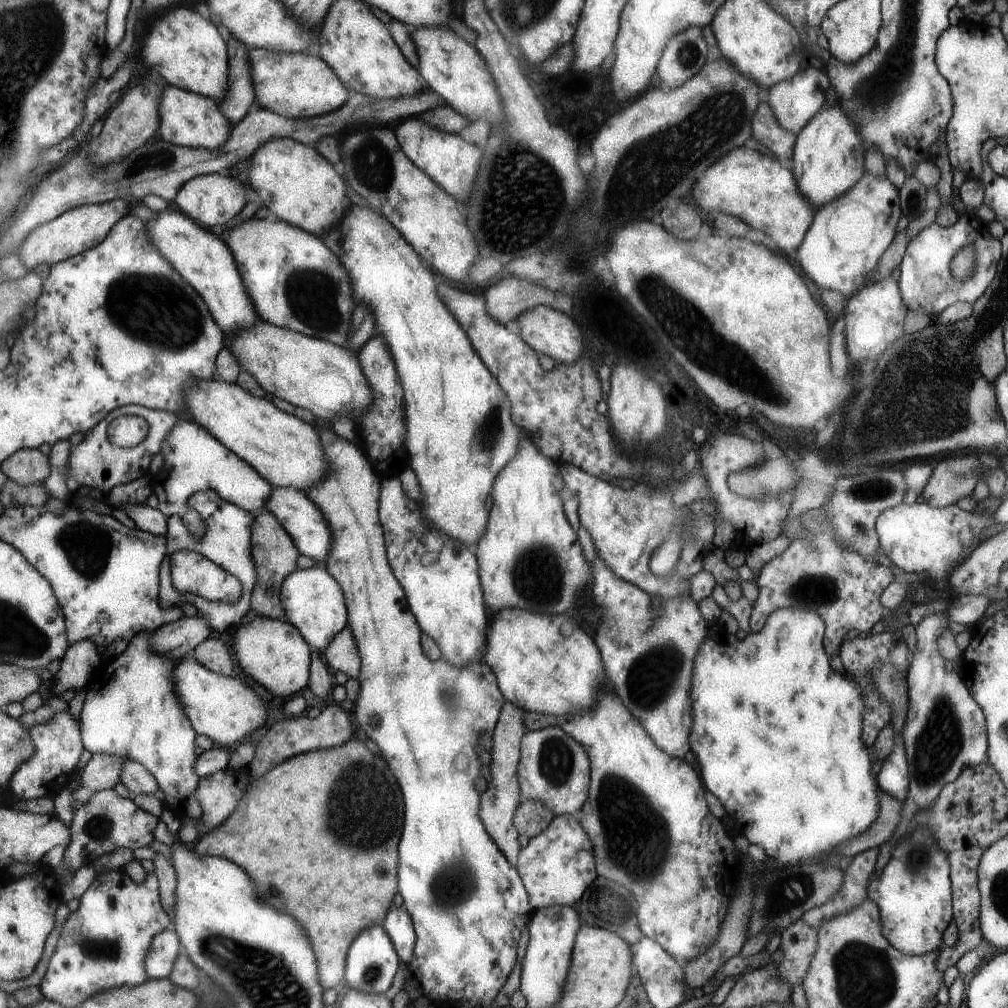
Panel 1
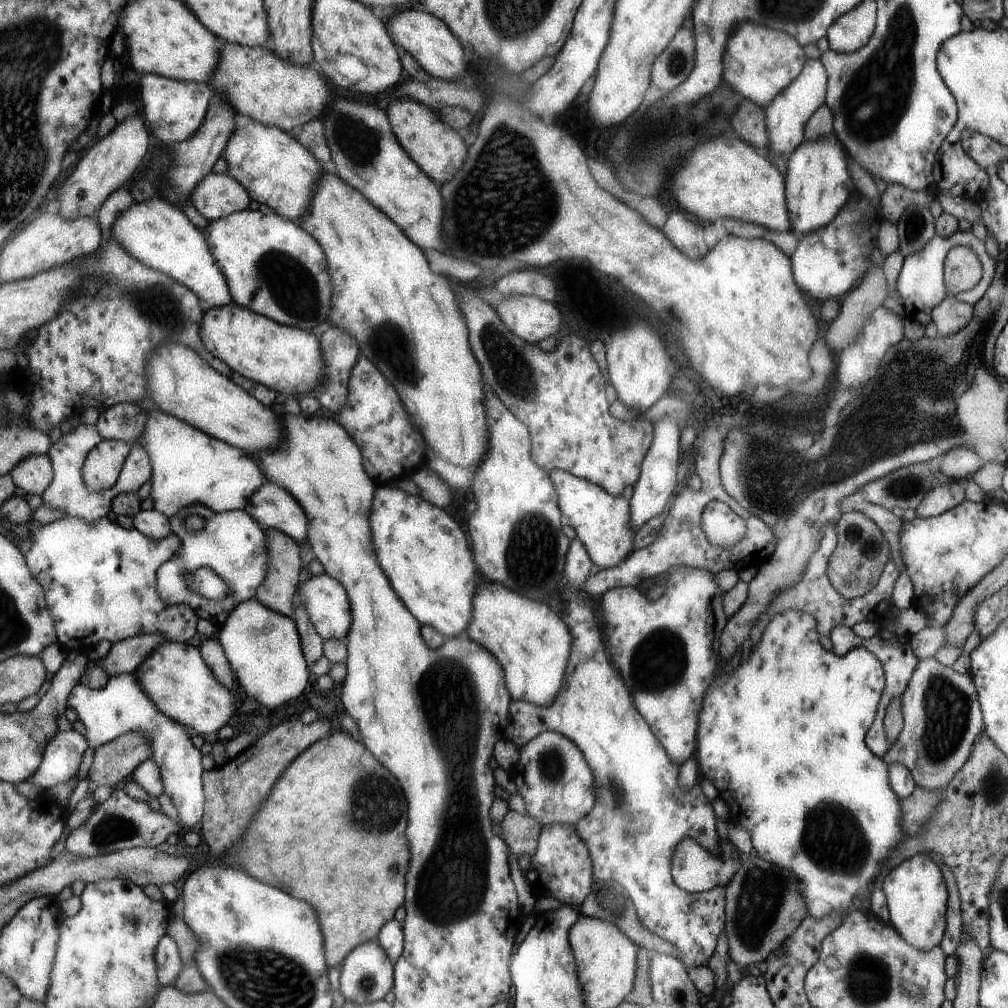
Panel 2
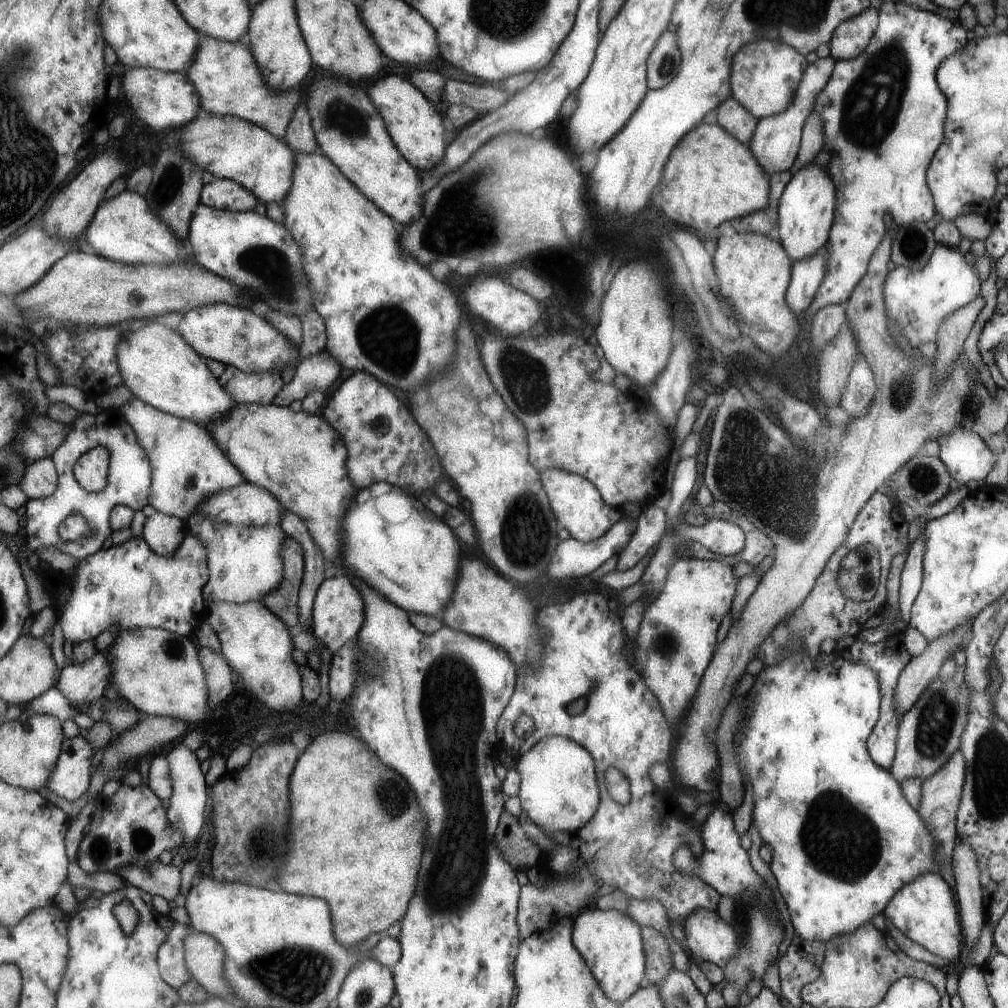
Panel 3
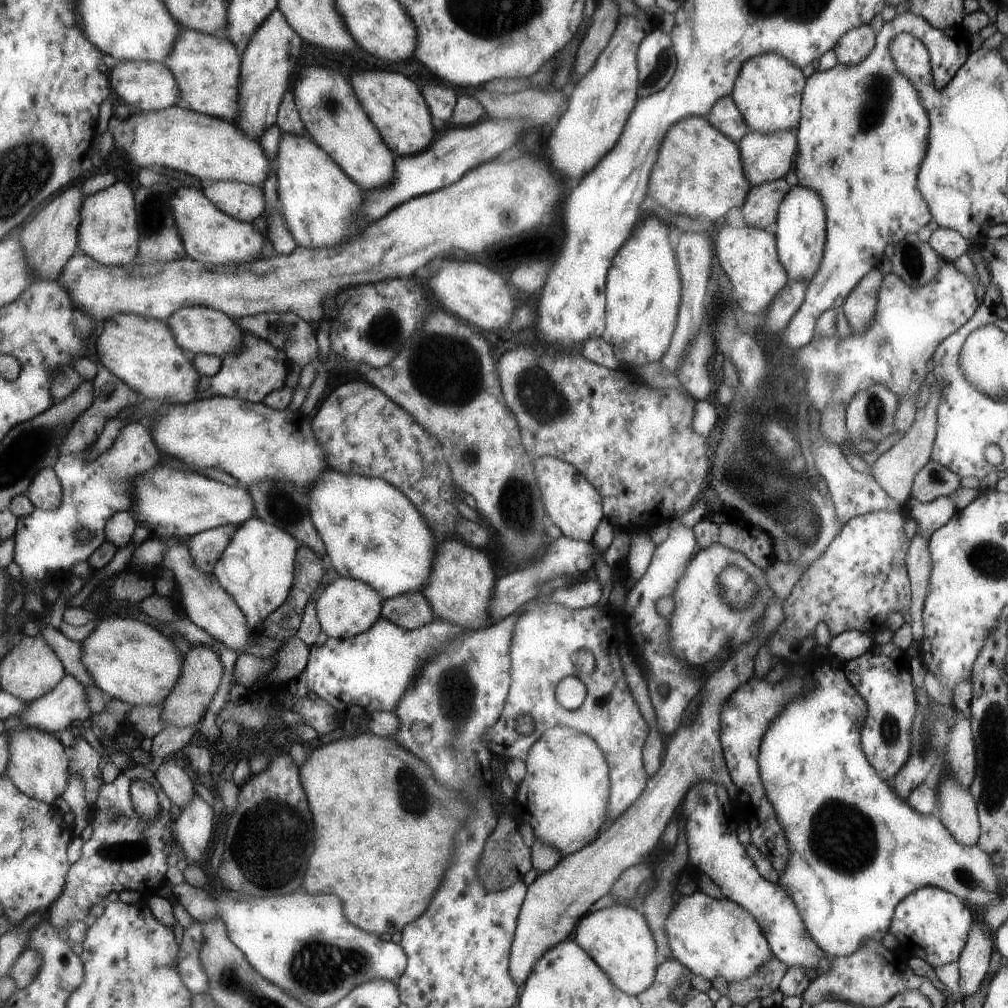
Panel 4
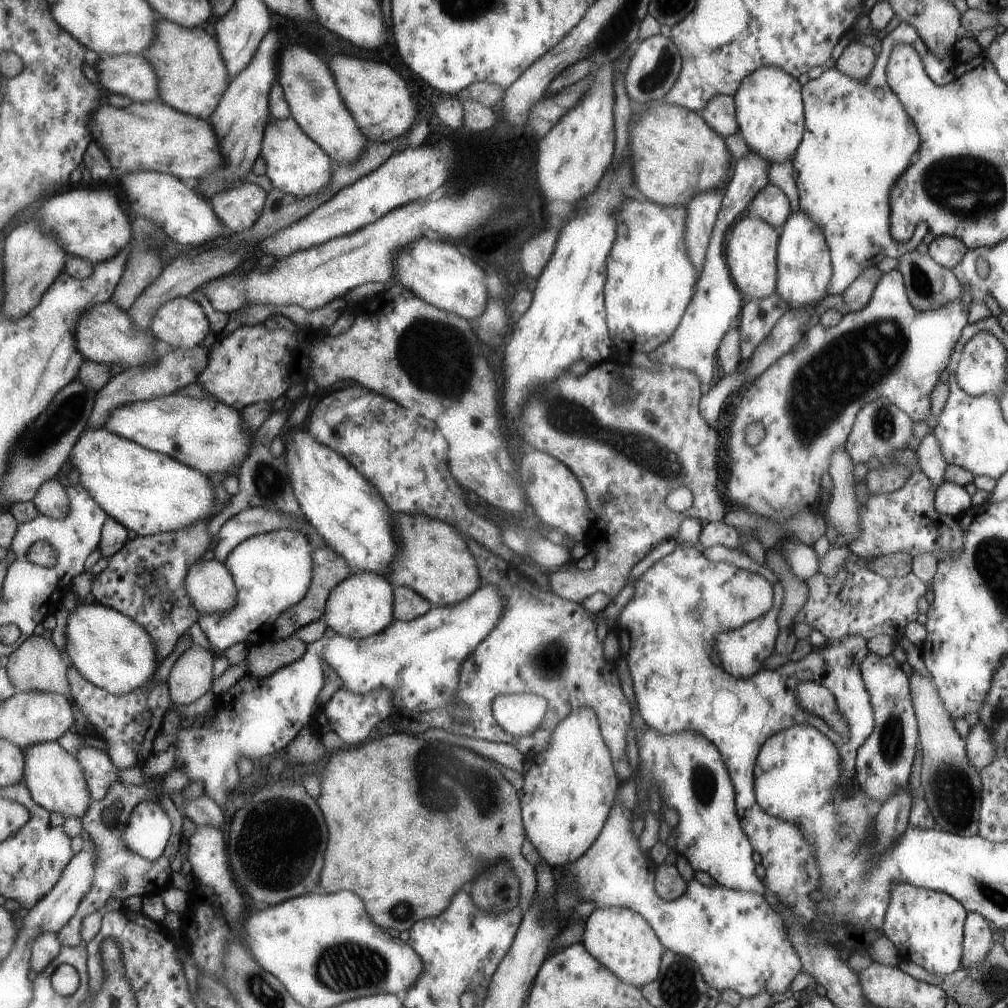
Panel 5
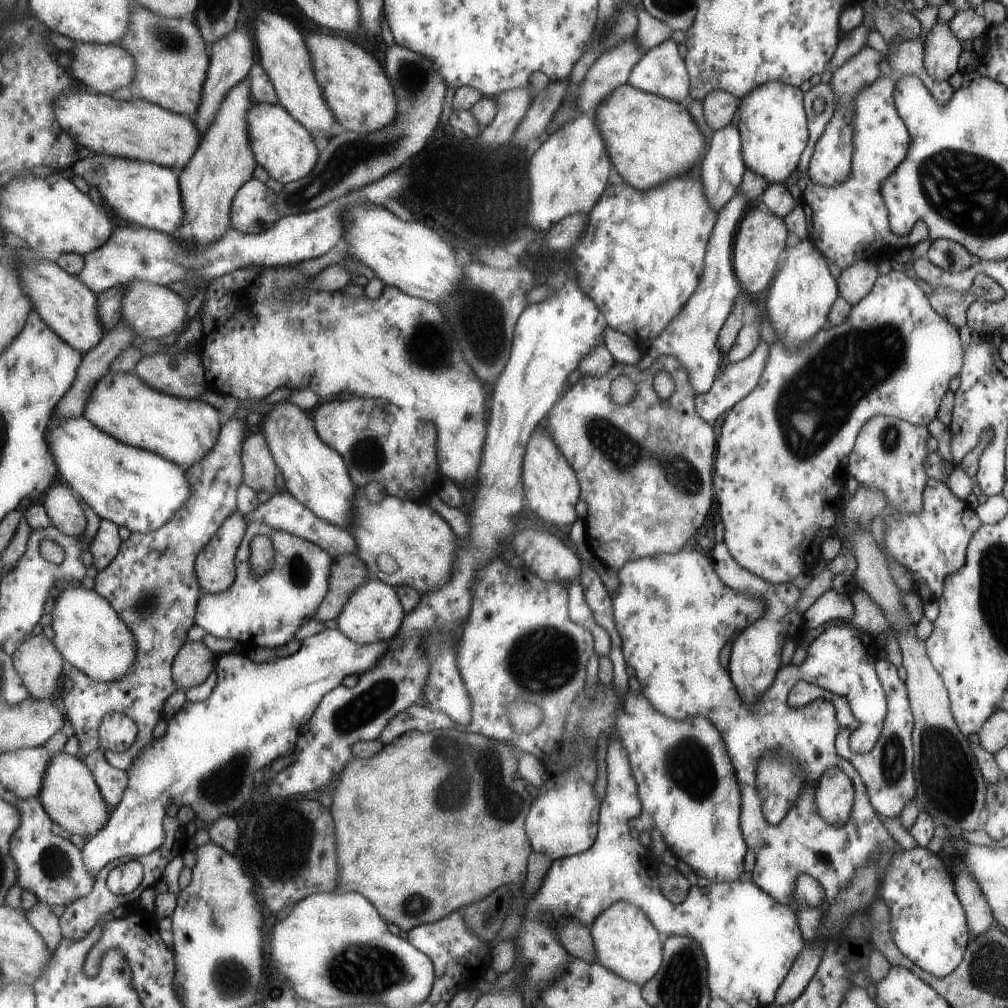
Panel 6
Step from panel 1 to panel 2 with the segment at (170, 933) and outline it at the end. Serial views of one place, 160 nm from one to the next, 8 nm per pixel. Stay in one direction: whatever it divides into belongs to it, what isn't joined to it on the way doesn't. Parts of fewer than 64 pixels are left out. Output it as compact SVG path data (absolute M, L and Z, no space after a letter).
M167 934L157 946L157 976L160 985L174 985L177 976L185 967L177 942Z

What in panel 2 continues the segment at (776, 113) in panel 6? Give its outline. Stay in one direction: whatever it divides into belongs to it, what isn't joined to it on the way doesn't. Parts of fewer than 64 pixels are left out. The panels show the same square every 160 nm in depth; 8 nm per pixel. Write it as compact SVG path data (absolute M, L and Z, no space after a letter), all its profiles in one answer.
M741 22L735 26L728 38L727 49L723 57L723 83L729 84L740 97L755 102L765 109L786 89L801 73L807 63L801 45L792 35L773 30L761 24Z

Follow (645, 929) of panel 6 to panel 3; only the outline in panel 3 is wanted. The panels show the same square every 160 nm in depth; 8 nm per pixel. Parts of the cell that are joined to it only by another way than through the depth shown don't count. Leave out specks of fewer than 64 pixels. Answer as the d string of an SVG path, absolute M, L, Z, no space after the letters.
M592 906L581 910L572 919L572 943L609 1000L621 1004L641 987L647 955L640 926L627 914L613 909L602 911Z

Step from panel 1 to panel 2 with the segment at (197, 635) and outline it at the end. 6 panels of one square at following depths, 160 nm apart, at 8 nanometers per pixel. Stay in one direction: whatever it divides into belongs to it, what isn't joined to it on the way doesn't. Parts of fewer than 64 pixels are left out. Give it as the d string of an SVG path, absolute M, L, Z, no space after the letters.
M159 632L127 638L125 641L112 645L110 651L95 664L101 665L108 677L136 672L141 662L153 656L157 648L167 642L169 642L169 636Z

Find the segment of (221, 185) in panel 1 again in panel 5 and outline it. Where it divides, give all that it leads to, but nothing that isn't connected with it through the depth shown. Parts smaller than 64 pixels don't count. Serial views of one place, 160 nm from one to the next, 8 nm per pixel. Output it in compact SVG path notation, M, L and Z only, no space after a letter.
M245 182L223 194L216 194L211 203L231 232L244 233L260 219L267 200L268 192L259 184Z

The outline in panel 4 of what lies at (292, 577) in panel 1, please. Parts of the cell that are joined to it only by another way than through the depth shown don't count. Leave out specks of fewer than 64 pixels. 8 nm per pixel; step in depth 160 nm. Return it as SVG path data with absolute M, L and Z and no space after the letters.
M338 577L326 584L320 596L316 598L315 612L320 631L327 638L337 640L357 636L372 629L377 618L380 618L382 606L383 600L367 583L361 582L360 579Z

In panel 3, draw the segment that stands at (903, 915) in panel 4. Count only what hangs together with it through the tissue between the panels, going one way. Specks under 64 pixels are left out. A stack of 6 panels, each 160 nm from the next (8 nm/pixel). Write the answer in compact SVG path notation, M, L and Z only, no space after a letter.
M921 873L909 884L903 885L882 910L901 934L921 944L927 952L942 959L957 962L963 950L963 931L960 927L959 904L952 888L937 873Z

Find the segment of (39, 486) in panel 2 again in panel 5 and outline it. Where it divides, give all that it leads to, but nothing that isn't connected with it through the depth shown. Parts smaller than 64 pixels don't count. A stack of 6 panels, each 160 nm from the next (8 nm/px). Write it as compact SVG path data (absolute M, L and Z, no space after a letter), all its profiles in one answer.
M54 477L45 481L34 498L40 514L52 519L64 519L70 511L71 499L61 480Z

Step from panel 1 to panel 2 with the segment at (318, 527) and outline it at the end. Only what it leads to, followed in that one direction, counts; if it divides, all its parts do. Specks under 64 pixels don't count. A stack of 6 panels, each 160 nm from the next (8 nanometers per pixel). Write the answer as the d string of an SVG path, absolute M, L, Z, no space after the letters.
M263 484L259 492L251 496L251 502L245 510L265 528L277 528L301 545L309 542L305 510L279 484Z

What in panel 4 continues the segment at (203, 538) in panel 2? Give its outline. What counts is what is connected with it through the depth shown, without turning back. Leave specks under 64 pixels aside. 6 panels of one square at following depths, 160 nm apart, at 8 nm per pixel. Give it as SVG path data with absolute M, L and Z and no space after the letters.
M251 518L235 530L225 553L216 563L215 578L236 599L249 621L261 633L267 618L284 605L296 581L296 559L303 544L289 532L261 518Z

